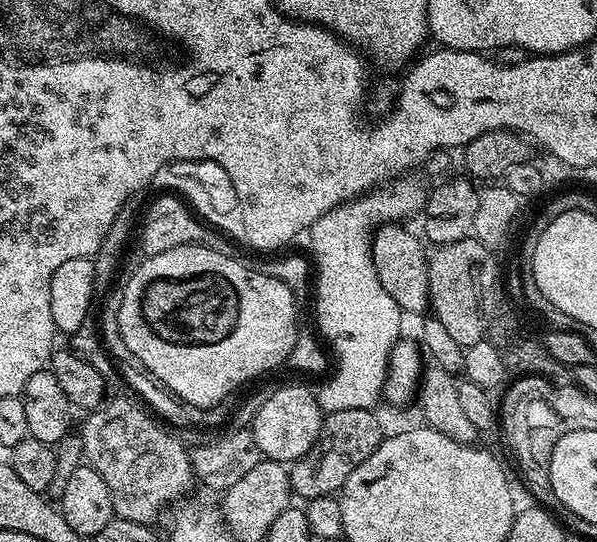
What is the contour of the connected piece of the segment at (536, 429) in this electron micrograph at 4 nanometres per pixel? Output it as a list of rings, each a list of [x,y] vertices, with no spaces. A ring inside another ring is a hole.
[[[529,376],[518,377],[518,382],[513,387],[510,385],[504,391],[505,399],[499,402],[499,426],[505,429],[505,438],[509,441],[509,446],[513,449],[513,454],[517,457],[519,468],[527,482],[528,490],[534,497],[533,500],[544,509],[551,511],[554,515],[561,516],[566,513],[566,508],[555,495],[555,488],[551,485],[551,452],[557,442],[551,442],[551,426],[545,426],[543,418],[547,418],[545,406],[541,402],[527,402],[523,408],[523,392],[533,392],[533,386],[529,384]],[[529,404],[539,404],[539,406],[529,406]],[[543,416],[543,418],[541,418]]]

